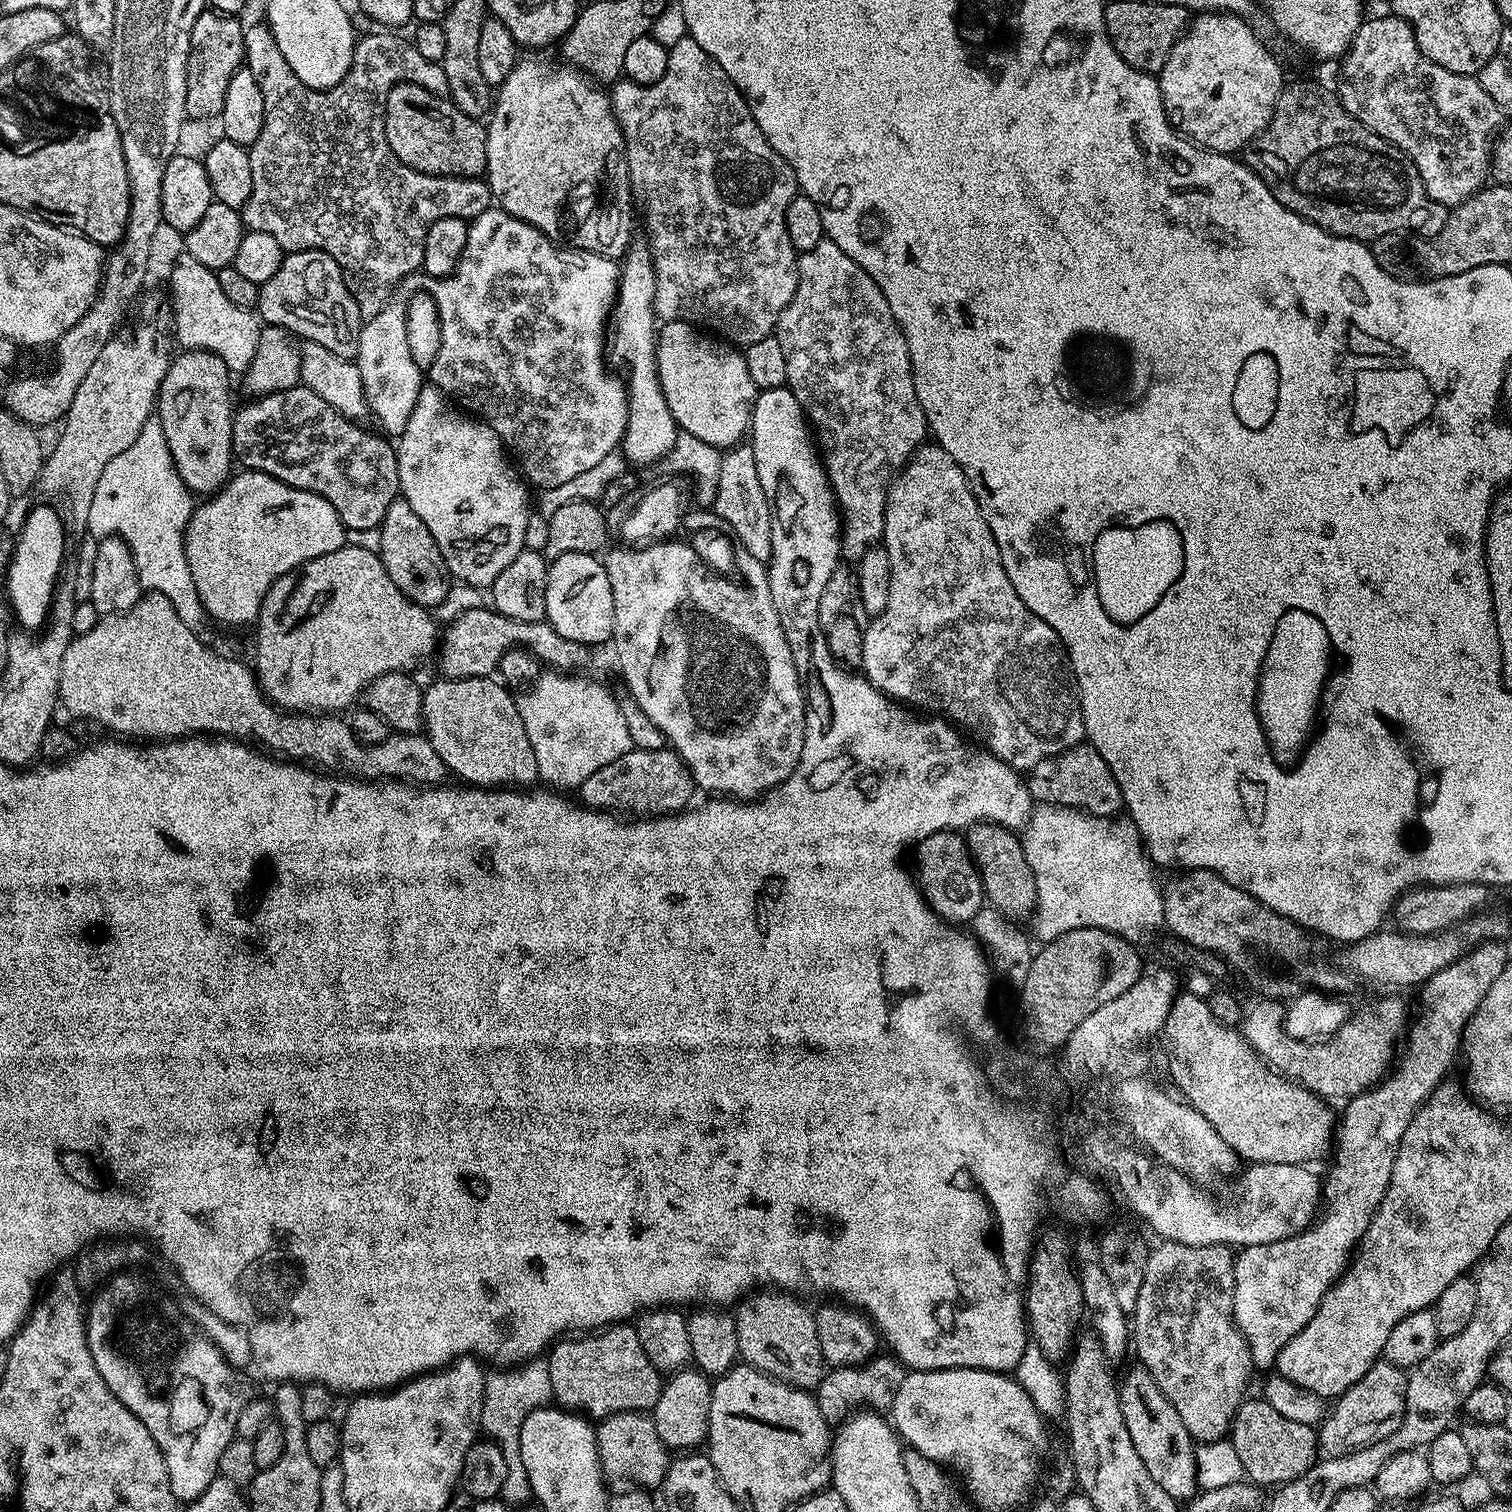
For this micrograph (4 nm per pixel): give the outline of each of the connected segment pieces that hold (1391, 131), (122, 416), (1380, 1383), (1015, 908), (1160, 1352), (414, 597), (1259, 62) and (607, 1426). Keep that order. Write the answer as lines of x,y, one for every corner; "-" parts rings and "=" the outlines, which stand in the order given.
1395,14
1387,15
1376,16
1373,20
1372,17
1365,19
1359,30
1354,34
1352,45
1342,57
1342,63
1344,65
1340,68
1340,88
1338,87
1340,104
1354,119
1365,124
1370,130
1374,130
1374,134
1378,134
1382,139
1389,140
1391,144
1401,148
1411,158
1414,166
1418,170
1418,174
1422,178
1422,182
1426,186
1428,199
1433,205
1458,205
1489,183
1490,157
1494,143
1494,134
1499,133
1502,125
1505,123
1506,117
1504,111
1492,101
1490,94
1486,94
1486,90
1482,90
1482,86
1476,76
1459,76
1450,70
1446,70
1446,66
1438,66
1438,62
1430,62
1430,58
1426,58
1426,54
1422,54
1422,50
1414,38
1414,30
1412,27
1401,16
=
146,301
144,321
123,332
102,346
98,359
82,378
82,386
78,386
78,394
74,394
74,402
63,417
64,429
56,445
51,445
40,471
38,492
59,514
67,543
72,546
85,543
89,535
90,502
94,502
102,470
122,450
130,450
146,422
153,419
156,397
174,359
173,353
168,353
174,344
169,329
164,329
164,312
158,301
=
1381,1358
1366,1370
1366,1374
1354,1386
1339,1393
1340,1400
1329,1411
1328,1415
1318,1425
1318,1444
1325,1448
1328,1456
1350,1454
1359,1448
1385,1440
1398,1426
1402,1426
1402,1418
1406,1410
1406,1388
1408,1386
1408,1372
1405,1369
1388,1363
=
981,822
967,829
966,843
968,853
980,871
987,903
1000,910
1010,921
1027,921
1036,911
1036,883
1034,870
1030,870
1030,862
1026,862
1021,837
1000,824
=
1173,1240
1160,1242
1157,1245
1157,1248
1155,1245
1149,1251
1146,1258
1146,1270
1142,1278
1142,1290
1138,1294
1138,1306
1134,1306
1134,1310
1130,1313
1130,1340
1134,1345
1134,1356
1136,1352
1135,1359
1150,1370
1158,1390
1162,1390
1162,1394
1166,1394
1166,1398
1170,1398
1170,1402
1174,1402
1174,1410
1178,1410
1178,1415
1182,1417
1182,1422
1186,1422
1186,1430
1190,1430
1193,1440
1205,1444
1215,1440
1223,1440
1229,1435
1232,1420
1236,1417
1236,1411
1239,1410
1246,1399
1244,1391
1248,1388
1248,1379
1251,1378
1252,1372
1254,1373
1252,1351
1248,1348
1246,1338
1241,1334
1240,1327
1236,1324
1236,1319
1232,1317
1234,1266
1236,1265
1233,1249
1223,1244
1186,1246
=
402,498
390,502
390,510
386,510
386,518
382,518
381,550
379,557
386,566
386,574
390,574
394,586
406,594
414,603
433,610
446,599
450,587
450,573
442,558
442,550
438,550
438,542
434,542
434,534
426,530
426,522
418,518
418,514
=
1200,12
1199,15
1189,23
1185,33
1176,41
1172,47
1170,58
1162,66
1162,70
1158,73
1160,81
1160,93
1162,94
1162,102
1164,103
1164,112
1168,116
1168,121
1172,123
1173,128
1180,133
1181,136
1192,141
1193,144
1209,151
1222,152
1225,154
1236,154
1247,148
1249,142
1259,136
1262,129
1270,122
1272,111
1276,109
1276,100
1280,96
1280,90
1286,83
1284,72
1280,69
1278,61
1272,57
1272,52
1256,37
1254,29
1248,25
1249,21
1243,16
1233,16
1231,12
=
619,1412
603,1417
595,1425
595,1429
600,1470
609,1481
628,1480
624,1482
645,1490
656,1490
663,1485
668,1473
670,1450
662,1442
662,1438
658,1438
656,1423
651,1415
642,1412

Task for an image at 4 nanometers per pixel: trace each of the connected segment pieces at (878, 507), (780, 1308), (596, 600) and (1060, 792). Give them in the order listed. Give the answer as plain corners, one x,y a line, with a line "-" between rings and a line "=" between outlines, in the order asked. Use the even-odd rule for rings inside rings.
825,239
814,246
814,250
799,253
796,261
796,289
794,298
786,310
782,310
780,322
775,331
775,336
782,342
782,351
786,354
786,387
792,391
794,398
802,406
804,415
808,418
811,431
818,441
818,451
822,457
825,472
828,473
828,483
832,485
832,494
836,497
839,511
842,513
842,556
845,561
859,562
862,554
866,550
881,543
884,535
884,507
888,497
888,485
891,484
893,476
916,455
916,449
921,447
929,439
928,419
918,402
918,394
914,390
914,378
912,377
912,367
910,366
910,354
906,346
906,338
874,278
850,258
850,254
845,254
838,250
838,246
833,240
=
756,1290
741,1299
734,1312
738,1326
738,1350
740,1360
747,1367
756,1368
783,1384
814,1390
820,1385
826,1365
822,1346
818,1346
813,1309
808,1309
800,1300
803,1299
784,1290
=
591,552
555,557
546,578
546,622
562,638
585,646
609,643
614,630
614,594
603,563
=
1087,742
1075,744
1062,754
1046,758
1038,762
1027,773
1026,783
1033,801
1040,804
1058,804
1062,808
1079,808
1091,812
1093,816
1115,817
1116,811
1124,808
1124,799
1118,790
1118,782
1114,782
1114,774
1110,774
1110,766
1106,766
1106,758
1094,750

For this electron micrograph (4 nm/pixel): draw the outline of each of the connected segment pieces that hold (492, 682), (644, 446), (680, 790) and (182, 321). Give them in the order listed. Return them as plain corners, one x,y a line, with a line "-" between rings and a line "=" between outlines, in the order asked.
493,677
437,681
423,691
423,727
449,773
473,787
533,785
539,777
536,759
511,691
=
636,242
629,247
626,259
620,269
619,281
620,288
616,291
616,307
613,308
611,314
610,339
606,344
606,352
614,366
616,364
618,367
624,368
623,375
626,377
628,421
622,441
622,455
629,465
652,464
655,460
656,463
663,461
667,456
668,451
674,446
678,429
675,418
670,414
670,406
666,406
666,398
662,394
662,386
656,369
658,321
656,311
652,309
654,306
654,266
647,243
=
634,747
582,781
578,800
583,807
602,812
623,814
628,818
655,818
683,811
693,803
692,792
696,791
697,786
692,781
688,767
671,747
658,750
=
180,254
172,268
172,312
176,315
174,340
181,349
213,352
226,362
232,374
248,371
260,337
261,321
249,309
234,306
222,294
216,272
186,254

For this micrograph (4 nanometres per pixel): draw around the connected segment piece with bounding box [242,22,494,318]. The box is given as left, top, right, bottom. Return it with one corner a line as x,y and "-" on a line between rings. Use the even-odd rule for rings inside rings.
260,22
260,24
252,24
250,26
248,24
244,28
246,67
250,70
250,74
254,74
254,78
258,78
258,86
262,86
262,102
266,102
266,118
262,122
262,134
258,134
258,142
254,142
252,147
248,149
250,154
250,182
252,185
250,186
248,203
242,209
245,229
250,232
270,234
270,238
274,238
274,242
278,242
280,247
285,250
317,248
333,256
345,273
350,274
351,279
348,280
348,289
351,290
354,302
358,306
361,317
364,318
371,318
379,314
388,305
388,299
392,296
396,285
401,280
405,280
407,276
421,271
424,263
426,234
430,230
430,226
434,226
434,222
438,222
442,218
462,218
471,222
478,214
482,214
487,208
493,207
494,204
492,192
483,179
422,174
403,164
392,153
384,137
386,94
390,94
390,90
395,84
417,84
426,90
436,93
437,96
447,97
448,83
446,82
443,63
422,58
422,54
418,54
418,50
411,42
405,37
403,40
402,37
396,36
400,34
393,34
388,30
376,31
380,32
372,32
369,36
361,35
357,39
356,49
352,55
352,65
346,74
346,78
342,78
342,82
338,82
338,86
327,88
325,92
319,92
317,88
311,88
302,83
298,78
298,74
294,74
294,70
290,70
286,58
282,58
282,50
278,50
278,42
274,42
272,31
268,29
267,23

